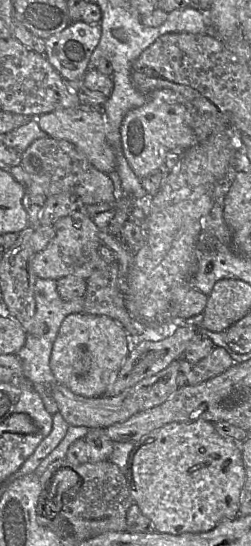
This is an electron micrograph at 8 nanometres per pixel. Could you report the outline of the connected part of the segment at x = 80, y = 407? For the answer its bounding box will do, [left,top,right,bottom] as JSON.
[51,360,179,428]

